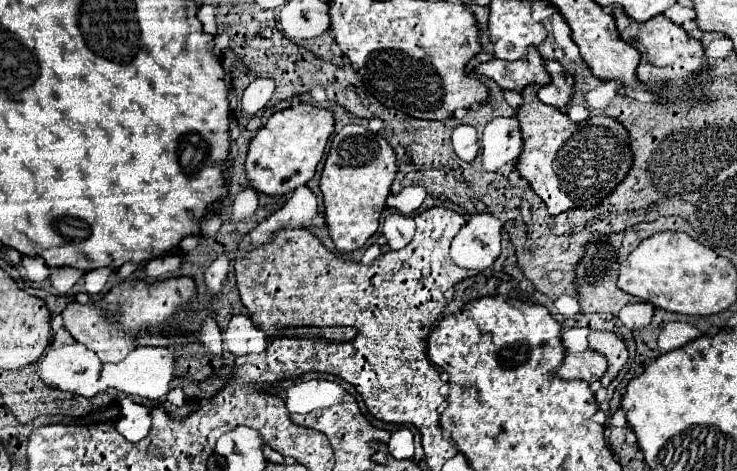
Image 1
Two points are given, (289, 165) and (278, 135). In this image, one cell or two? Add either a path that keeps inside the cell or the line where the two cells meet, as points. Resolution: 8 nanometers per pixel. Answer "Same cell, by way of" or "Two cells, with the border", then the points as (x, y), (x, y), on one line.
Same cell, by way of (278, 151)

